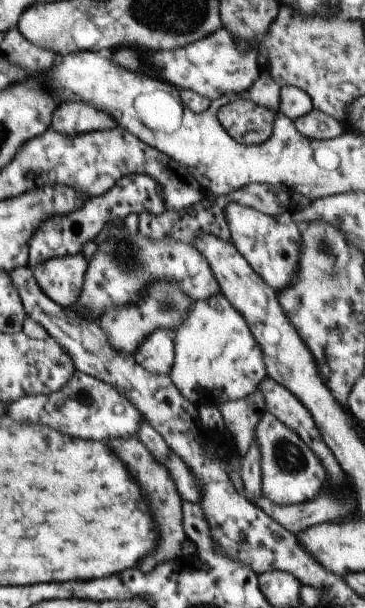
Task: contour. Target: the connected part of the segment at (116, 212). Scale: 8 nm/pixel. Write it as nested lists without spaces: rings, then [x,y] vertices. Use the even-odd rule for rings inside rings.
[[[145,174],[126,175],[103,195],[87,199],[79,211],[73,211],[69,215],[53,215],[53,219],[47,219],[45,223],[41,223],[39,229],[35,231],[33,239],[29,241],[27,267],[41,265],[53,257],[79,255],[88,242],[95,241],[105,225],[124,220],[129,213],[147,212],[159,215],[165,211],[167,211],[167,207],[163,201],[161,187],[157,185],[157,181],[153,177]]]

